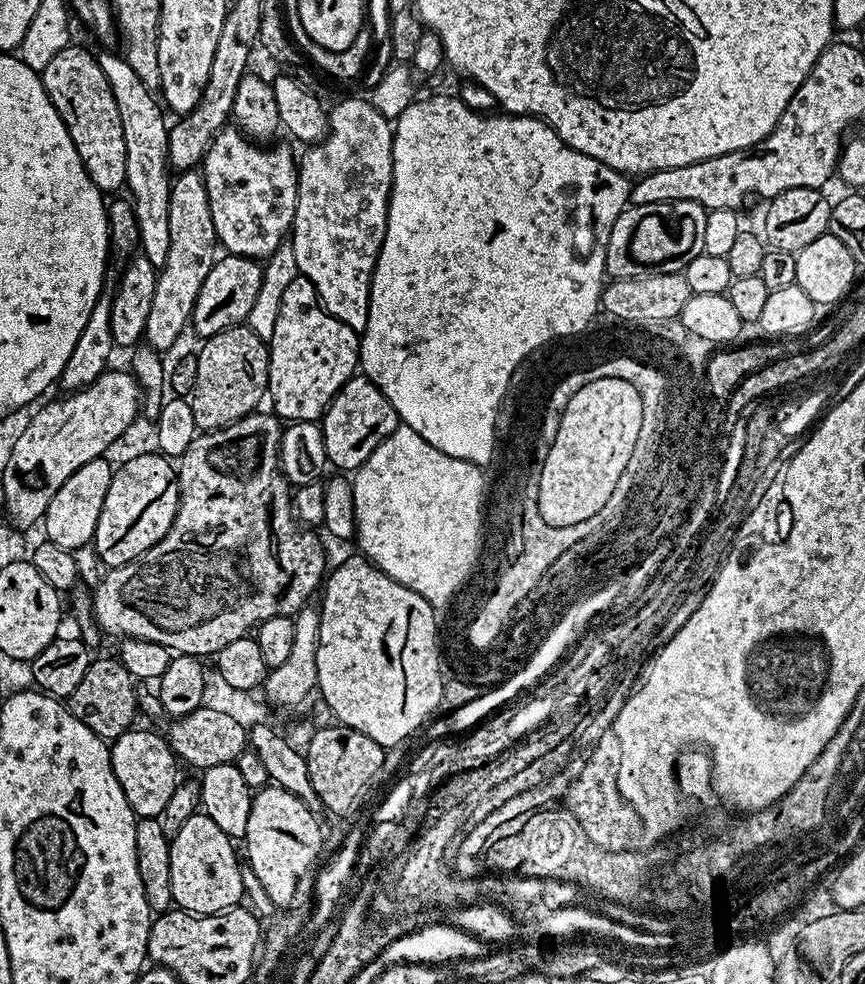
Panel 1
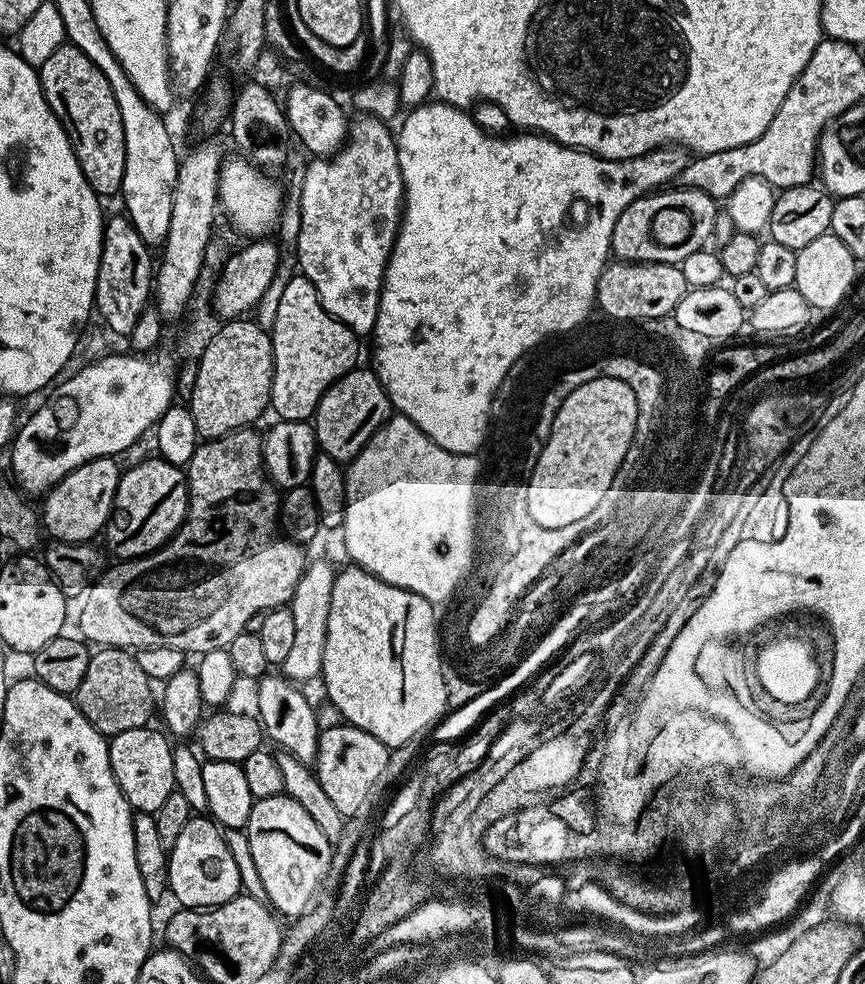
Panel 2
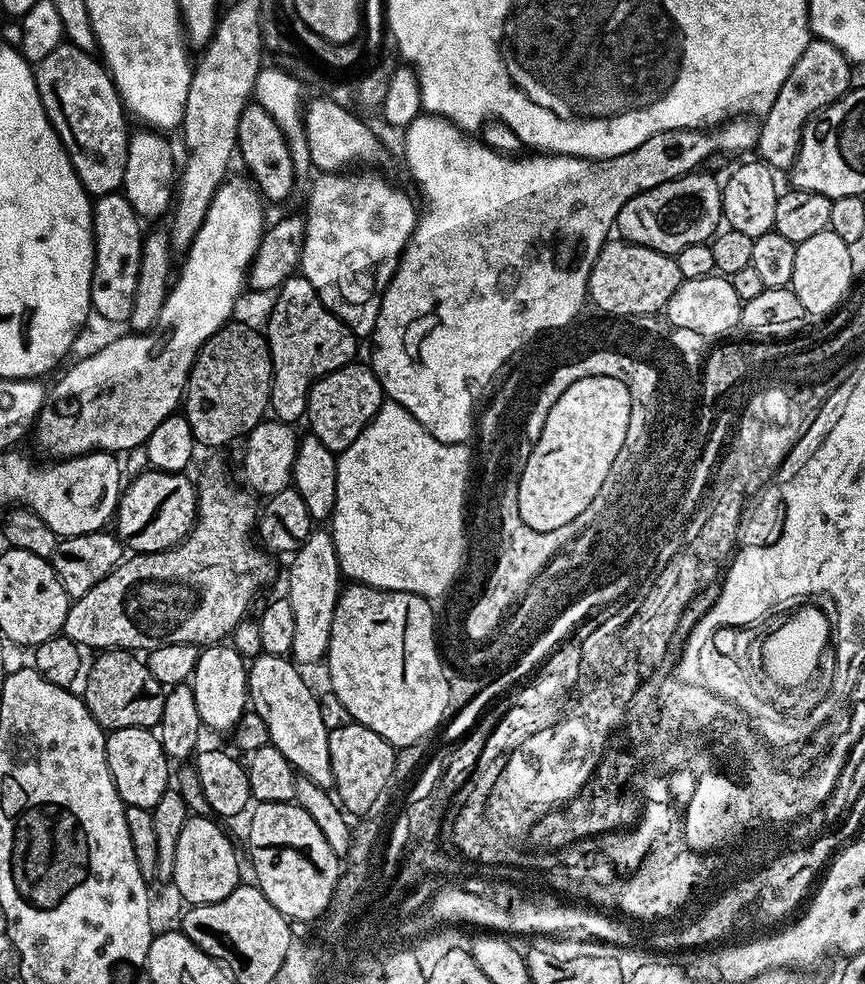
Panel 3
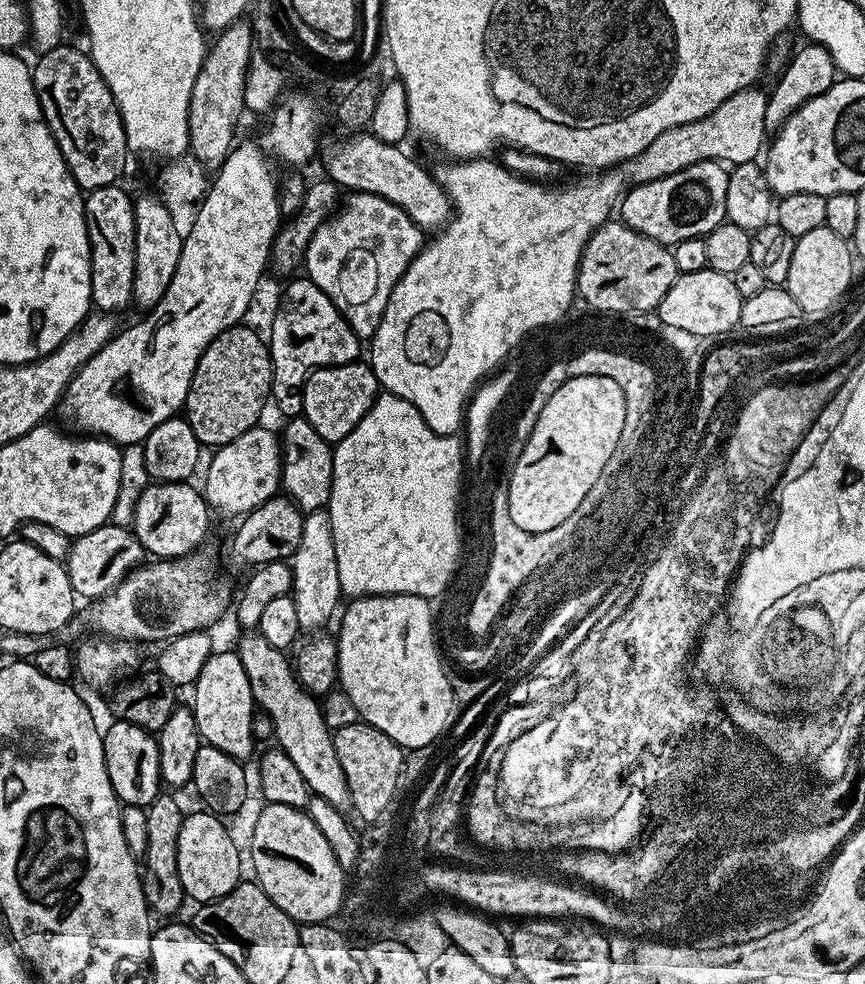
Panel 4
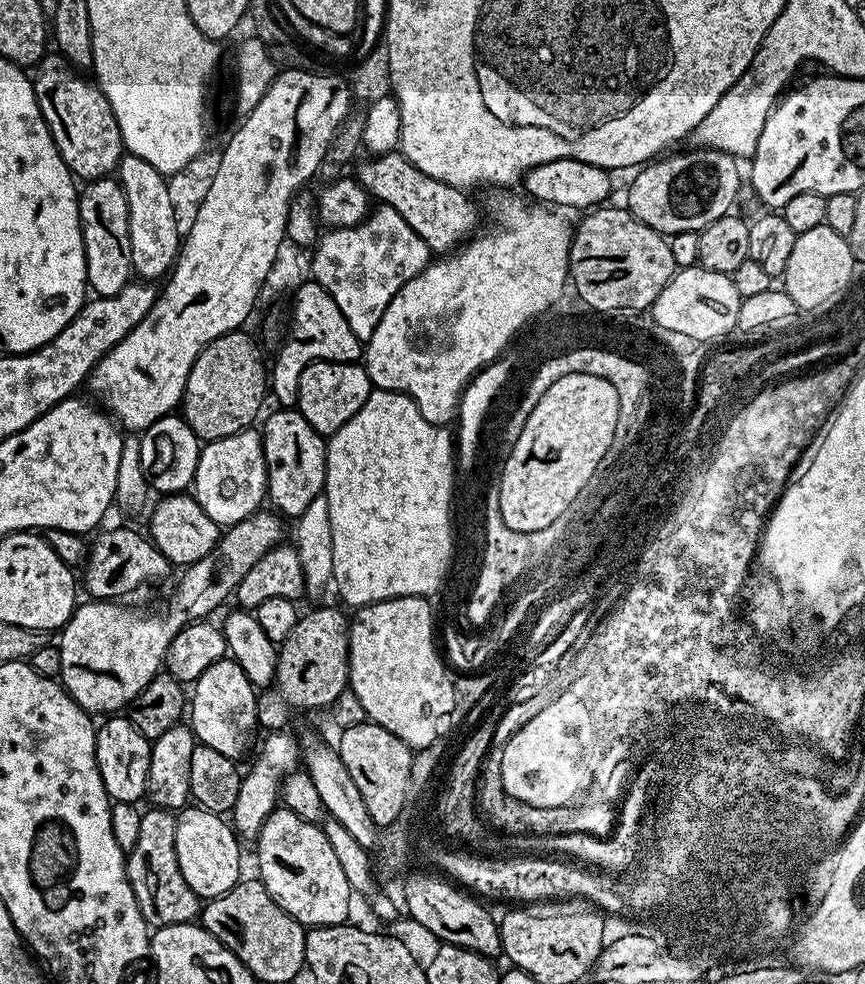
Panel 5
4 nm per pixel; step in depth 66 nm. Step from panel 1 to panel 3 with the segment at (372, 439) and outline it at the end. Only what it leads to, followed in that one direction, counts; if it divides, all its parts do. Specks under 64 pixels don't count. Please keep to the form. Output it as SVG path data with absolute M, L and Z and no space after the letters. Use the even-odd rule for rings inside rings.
M353 362L315 380L308 392L306 421L311 435L316 436L322 446L334 453L342 453L358 434L372 421L374 414L386 403L384 388L380 379L372 373L367 363Z

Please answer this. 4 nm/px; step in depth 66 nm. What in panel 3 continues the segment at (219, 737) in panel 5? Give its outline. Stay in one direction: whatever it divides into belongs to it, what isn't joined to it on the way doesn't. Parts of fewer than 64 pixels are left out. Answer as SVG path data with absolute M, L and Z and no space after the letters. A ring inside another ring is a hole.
M222 642L203 647L190 677L190 687L201 723L207 729L210 727L218 732L233 731L248 708L245 657L230 644Z

